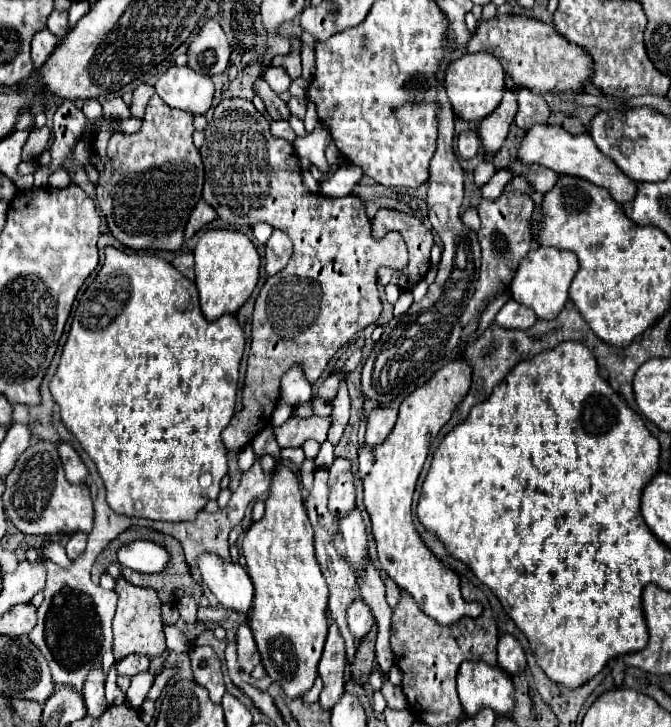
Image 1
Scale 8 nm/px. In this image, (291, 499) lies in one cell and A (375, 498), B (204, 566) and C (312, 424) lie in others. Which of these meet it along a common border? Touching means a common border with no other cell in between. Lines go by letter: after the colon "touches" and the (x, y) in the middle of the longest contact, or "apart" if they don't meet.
A: apart
B: touches (253, 591)
C: apart

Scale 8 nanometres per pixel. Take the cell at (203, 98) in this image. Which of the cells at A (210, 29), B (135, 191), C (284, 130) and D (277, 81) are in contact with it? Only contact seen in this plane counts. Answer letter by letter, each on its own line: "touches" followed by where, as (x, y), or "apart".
A: touches (198, 71)
B: touches (171, 106)
C: apart
D: apart

